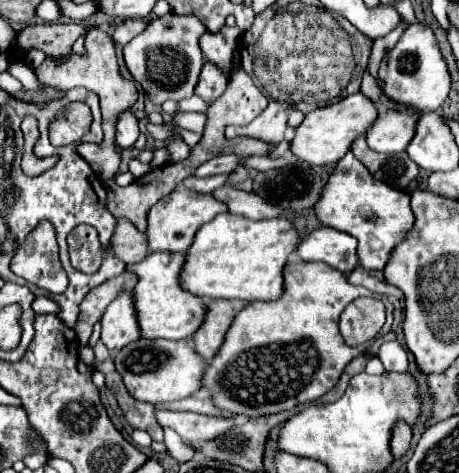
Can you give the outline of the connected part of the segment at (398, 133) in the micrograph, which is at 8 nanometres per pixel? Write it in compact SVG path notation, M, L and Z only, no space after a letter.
M382 102L378 104L378 118L366 132L368 146L374 152L402 152L410 144L416 128L416 118L408 112L396 112Z

